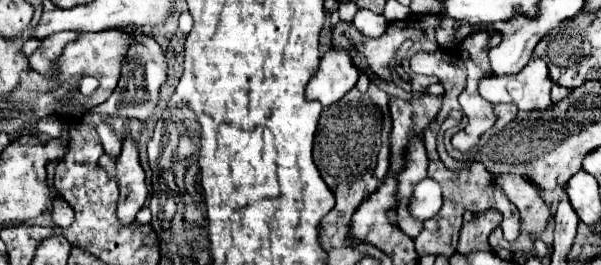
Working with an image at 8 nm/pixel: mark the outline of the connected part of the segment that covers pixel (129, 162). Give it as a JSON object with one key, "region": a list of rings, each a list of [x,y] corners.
{"region":[[[132,138],[122,140],[122,154],[118,162],[110,160],[110,156],[100,156],[98,166],[106,168],[106,172],[112,172],[112,176],[118,180],[120,198],[118,198],[116,216],[120,224],[134,222],[138,210],[144,206],[148,198],[146,174],[138,162],[138,150],[134,140]]]}

